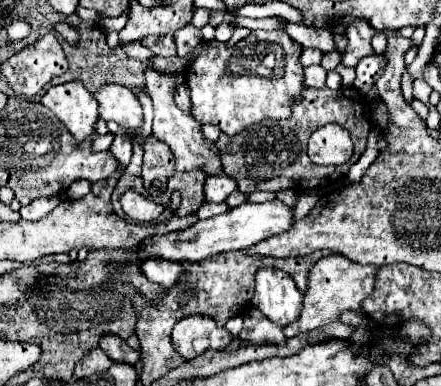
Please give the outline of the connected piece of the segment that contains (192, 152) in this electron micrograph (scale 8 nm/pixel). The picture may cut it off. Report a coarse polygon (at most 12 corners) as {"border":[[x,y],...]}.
{"border":[[146,72],[154,136],[178,170],[222,174],[220,150],[174,104],[184,72]]}

